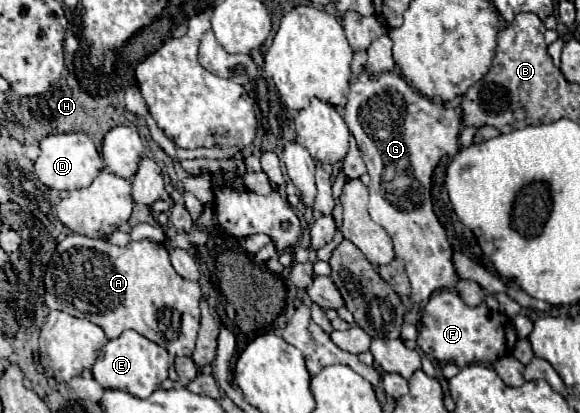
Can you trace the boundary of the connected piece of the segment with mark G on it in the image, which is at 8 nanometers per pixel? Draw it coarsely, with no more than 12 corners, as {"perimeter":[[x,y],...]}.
{"perimeter":[[400,74],[350,84],[344,120],[372,178],[368,212],[410,300],[454,290],[432,172],[462,110]]}

